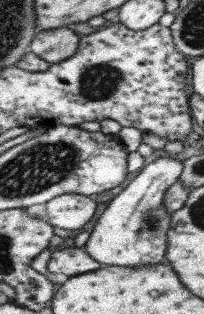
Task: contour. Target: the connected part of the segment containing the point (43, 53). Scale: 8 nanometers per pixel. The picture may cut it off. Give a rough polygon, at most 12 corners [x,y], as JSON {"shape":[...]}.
{"shape":[[66,27],[39,32],[30,51],[53,65],[74,56],[81,38]]}

